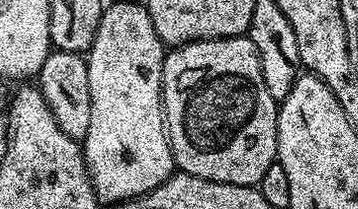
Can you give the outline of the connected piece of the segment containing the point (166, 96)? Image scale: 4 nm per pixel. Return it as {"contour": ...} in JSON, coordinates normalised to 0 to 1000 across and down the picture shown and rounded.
{"contour":[[[609,177],[480,230],[455,282],[455,574],[492,794],[575,866],[721,890],[729,837],[774,770],[779,507],[729,364],[729,282],[701,182]]]}

